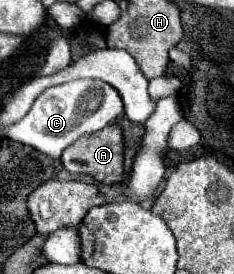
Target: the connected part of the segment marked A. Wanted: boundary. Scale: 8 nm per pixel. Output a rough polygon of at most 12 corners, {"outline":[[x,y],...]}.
{"outline":[[118,125],[78,139],[62,155],[70,173],[124,179]]}

